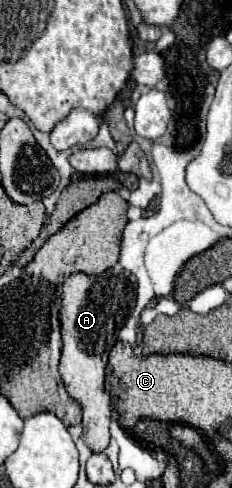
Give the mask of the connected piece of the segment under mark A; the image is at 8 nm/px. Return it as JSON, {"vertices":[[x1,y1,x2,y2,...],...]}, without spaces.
{"vertices":[[120,265,104,271,102,275,86,275,86,273,72,273,66,281,64,281,64,293,62,293,62,306,60,309,60,323,62,341,64,341,64,349,62,349,60,357,60,376,64,381,64,387,68,391,70,397,74,397,82,411,84,411,84,443,92,449,92,451,104,451,110,443,110,415,112,415,112,405,110,405,110,395,105,390,105,369,108,363,108,353,114,347,114,343,118,341,118,331,122,327,122,323,126,321,126,317,130,315,130,311,134,309,136,303,136,279,132,273,126,273]]}

